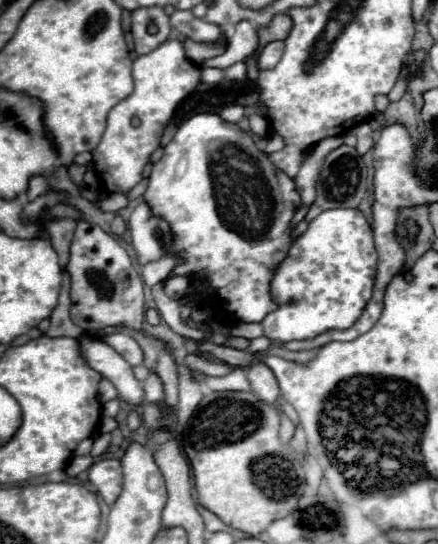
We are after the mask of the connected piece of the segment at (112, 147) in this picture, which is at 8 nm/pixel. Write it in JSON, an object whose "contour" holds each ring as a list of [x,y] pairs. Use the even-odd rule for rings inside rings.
{"contour":[[[165,41],[147,55],[141,55],[133,61],[133,93],[119,101],[107,117],[107,129],[99,147],[93,151],[95,171],[105,183],[103,189],[109,193],[127,193],[143,179],[143,169],[149,163],[151,153],[159,147],[159,137],[163,127],[173,117],[175,107],[185,99],[201,81],[201,69],[185,57],[181,41]],[[133,119],[139,119],[139,125],[133,125]]]}

